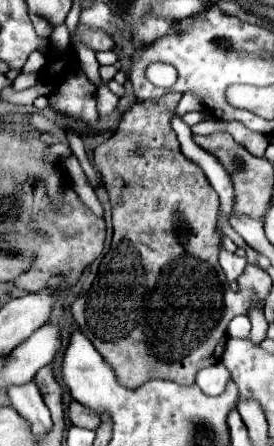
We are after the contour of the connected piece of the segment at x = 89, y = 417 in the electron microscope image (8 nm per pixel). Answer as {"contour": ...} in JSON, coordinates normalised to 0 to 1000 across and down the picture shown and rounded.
{"contour":[[[274,897],[252,906],[245,933],[252,933],[266,955],[296,955],[296,960],[318,960],[318,964],[347,964],[354,951],[361,951],[361,933],[332,915],[318,915],[318,910],[303,910]]]}

